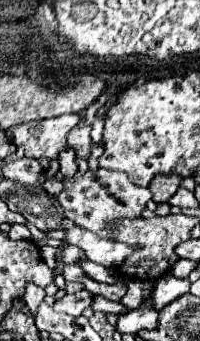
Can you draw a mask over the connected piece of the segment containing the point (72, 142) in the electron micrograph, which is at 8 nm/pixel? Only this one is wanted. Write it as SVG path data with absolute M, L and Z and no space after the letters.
M90 127L72 129L72 133L68 135L68 147L76 151L78 159L88 159L90 157L90 147L92 147Z

